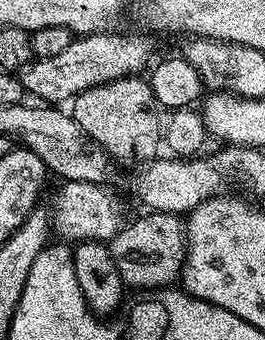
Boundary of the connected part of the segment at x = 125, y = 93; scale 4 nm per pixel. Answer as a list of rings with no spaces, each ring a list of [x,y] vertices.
[[[143,76],[118,78],[112,82],[101,84],[97,88],[89,88],[85,92],[75,95],[69,106],[69,113],[77,120],[77,124],[81,124],[85,133],[97,144],[101,144],[105,153],[119,164],[122,162],[146,164],[160,153],[161,118],[155,115],[155,110],[157,111],[157,103],[151,91],[151,83]]]

